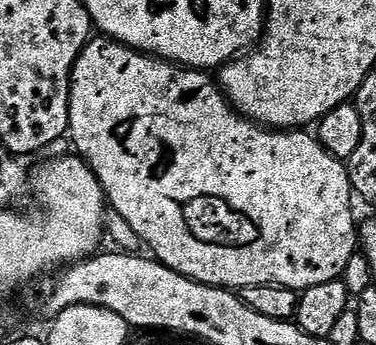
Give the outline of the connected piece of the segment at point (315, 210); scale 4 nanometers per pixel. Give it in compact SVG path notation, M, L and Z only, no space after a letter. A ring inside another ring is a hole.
M104 35L94 36L86 45L75 63L69 84L68 136L73 137L73 145L77 148L74 150L99 179L112 212L123 215L123 219L131 223L135 235L144 244L145 241L149 244L148 252L162 265L204 285L215 285L230 291L240 291L252 285L281 286L300 291L338 280L359 249L359 221L353 218L355 194L348 164L324 149L312 132L266 129L264 125L244 117L229 104L220 84L209 77L212 76L208 72L186 69L184 65L175 65L172 61L163 61L137 49L128 49Z

